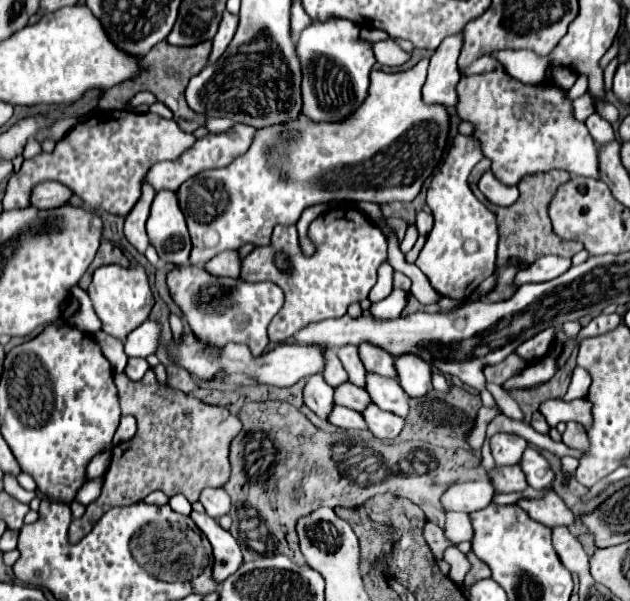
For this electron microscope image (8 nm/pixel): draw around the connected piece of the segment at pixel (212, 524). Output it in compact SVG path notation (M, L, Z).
M191 513L191 519L195 521L195 525L205 533L205 537L209 539L211 547L213 547L213 581L217 585L221 585L221 581L225 581L225 577L233 575L241 565L243 565L243 553L239 543L233 539L233 535L229 531L225 531L215 519L211 519L205 513Z

